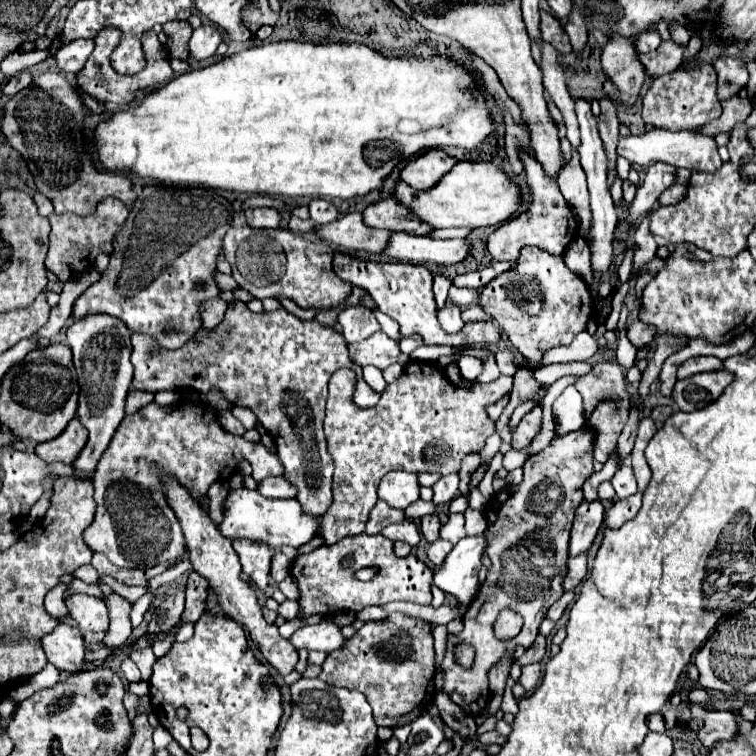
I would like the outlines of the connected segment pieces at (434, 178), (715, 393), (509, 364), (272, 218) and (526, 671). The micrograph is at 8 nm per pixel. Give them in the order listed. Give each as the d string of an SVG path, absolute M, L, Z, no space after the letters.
M427 151L425 155L415 157L405 169L401 169L401 179L419 191L429 191L453 165L457 163L455 157L443 153L443 151Z
M729 371L699 373L687 379L679 379L671 397L681 411L697 411L715 401L731 383L731 379L733 375Z
M497 351L495 359L497 359L501 375L513 375L517 371L517 363L515 363L511 351Z
M261 207L261 209L245 209L245 217L247 217L247 225L249 227L279 227L281 223L281 213L277 209L267 209L267 207Z
M539 663L525 665L525 667L523 667L523 675L521 675L519 683L521 683L527 691L531 691L531 689L535 689L535 685L539 683L539 677L541 677L541 667L539 667Z

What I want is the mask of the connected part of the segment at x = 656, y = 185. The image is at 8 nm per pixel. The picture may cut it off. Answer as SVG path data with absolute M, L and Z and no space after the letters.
M653 163L647 173L645 173L645 181L641 183L641 187L637 189L635 199L629 203L627 213L619 217L617 229L615 229L615 241L625 243L629 239L629 231L631 227L637 223L637 219L641 215L645 215L647 211L651 211L657 203L657 197L675 183L675 167L667 165L667 163Z

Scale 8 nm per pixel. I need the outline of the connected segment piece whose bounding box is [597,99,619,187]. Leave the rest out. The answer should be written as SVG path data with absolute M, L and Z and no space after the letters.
M601 99L601 115L599 115L599 133L601 133L601 141L605 145L605 153L609 157L609 173L607 173L607 181L609 181L609 187L613 185L615 177L617 177L617 171L615 171L615 159L617 159L617 153L615 153L615 147L617 147L617 135L619 135L619 119L617 119L617 113L615 113L615 103L611 103L609 99Z

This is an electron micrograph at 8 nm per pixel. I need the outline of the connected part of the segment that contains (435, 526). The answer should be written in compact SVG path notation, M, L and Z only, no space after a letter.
M425 515L421 519L419 531L421 531L421 535L423 535L423 539L427 543L433 543L433 541L439 539L439 527L441 527L441 523L439 523L439 517L437 515Z

